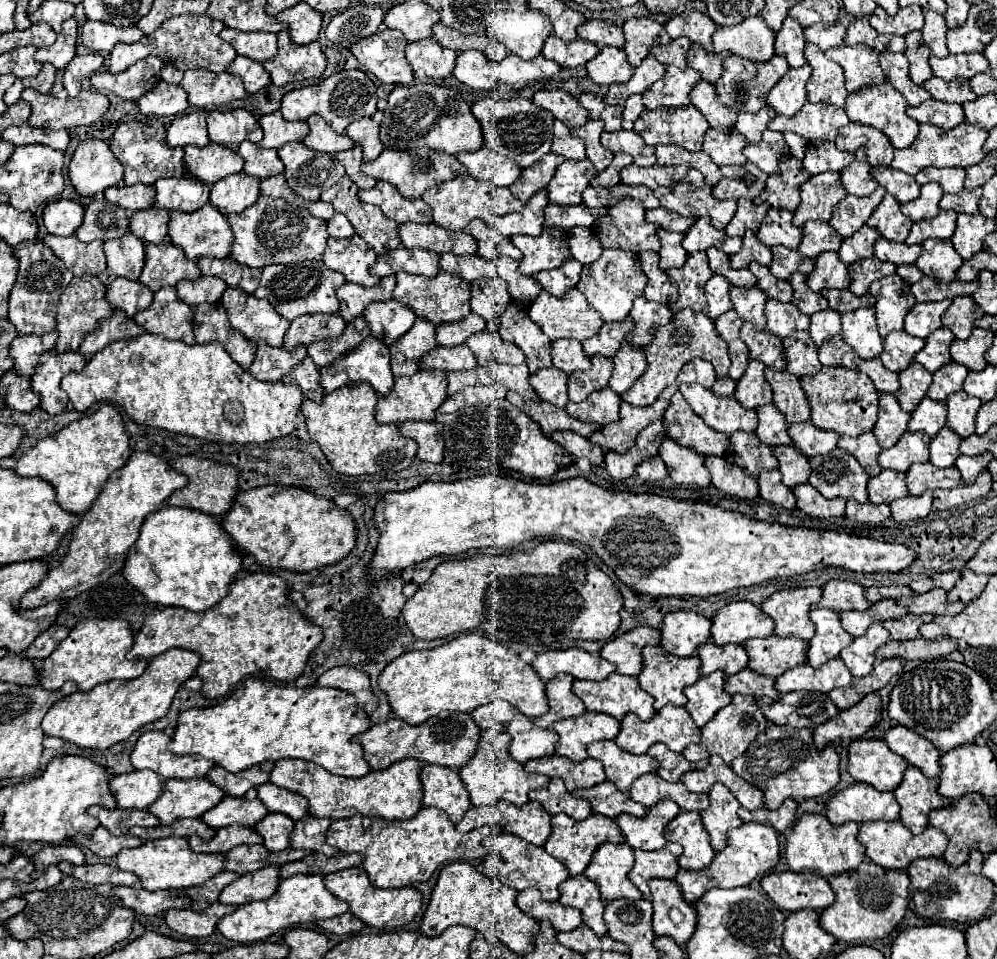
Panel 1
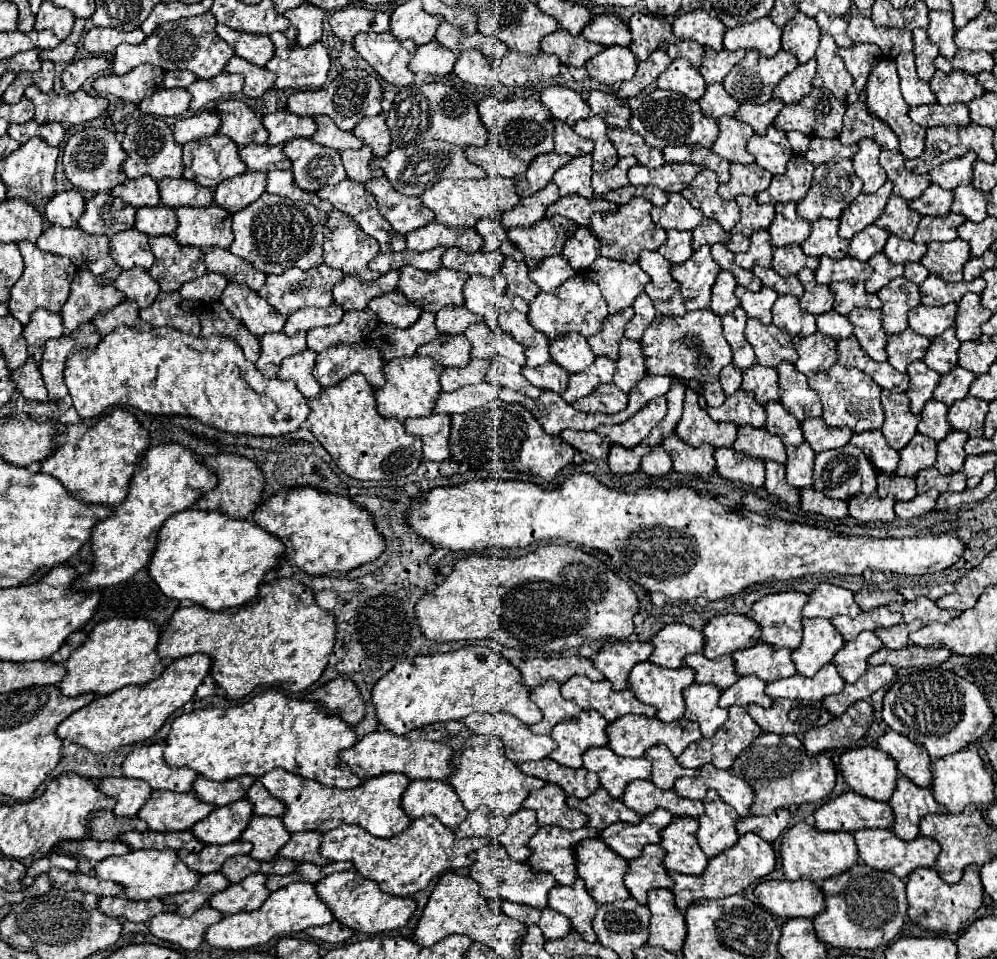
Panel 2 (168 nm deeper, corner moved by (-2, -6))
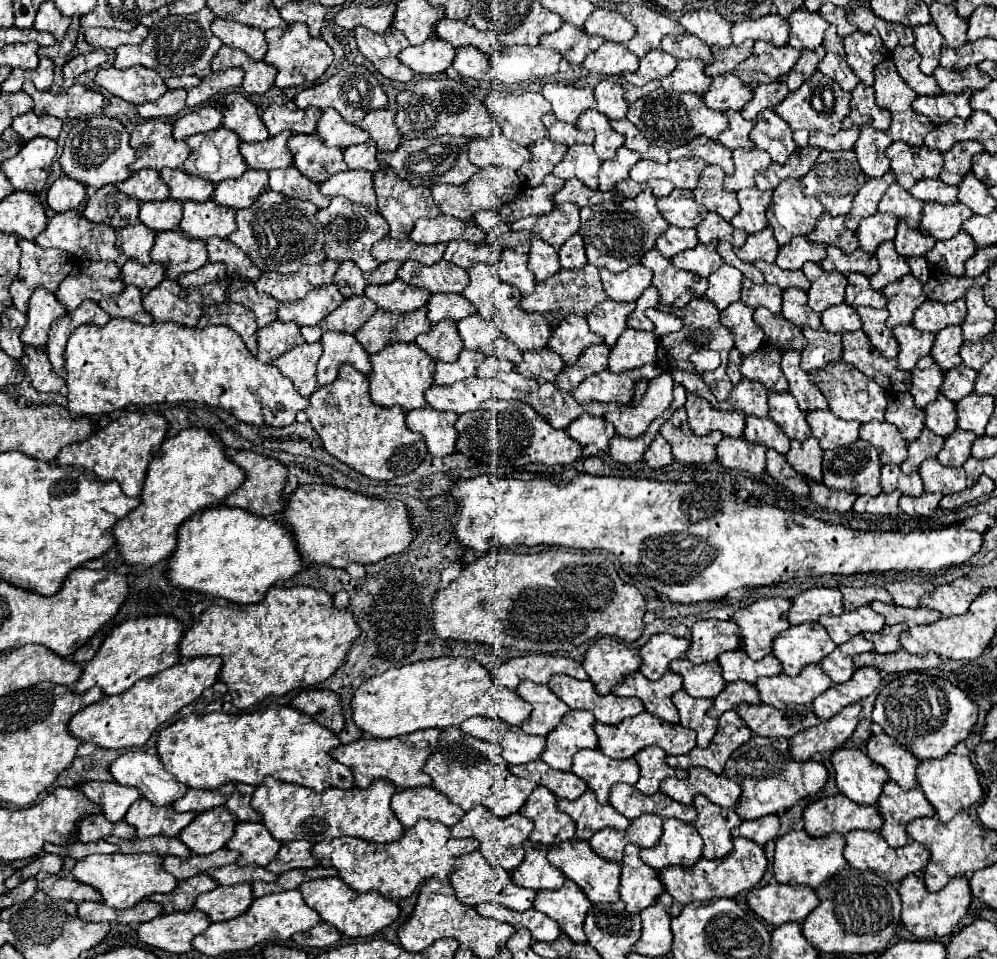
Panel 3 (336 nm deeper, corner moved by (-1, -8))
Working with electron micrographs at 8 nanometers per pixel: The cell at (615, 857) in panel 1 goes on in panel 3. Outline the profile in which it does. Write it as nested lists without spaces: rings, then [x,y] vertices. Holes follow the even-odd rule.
[[[572,838],[572,840],[566,840],[558,846],[552,846],[550,852],[548,852],[548,860],[560,868],[564,872],[564,876],[572,882],[576,882],[584,894],[590,898],[590,902],[594,904],[600,904],[600,902],[618,902],[620,900],[620,894],[618,894],[618,886],[620,886],[620,864],[612,862],[612,860],[606,860],[606,858],[600,858],[586,840],[578,840],[578,838]]]

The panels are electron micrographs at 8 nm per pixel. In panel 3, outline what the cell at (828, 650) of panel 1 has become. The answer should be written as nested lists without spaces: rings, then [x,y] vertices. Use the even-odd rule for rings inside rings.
[[[818,622],[790,626],[786,632],[778,634],[772,646],[772,654],[782,662],[784,674],[796,676],[808,664],[818,664],[830,652],[834,652],[836,644],[828,636],[828,632]]]

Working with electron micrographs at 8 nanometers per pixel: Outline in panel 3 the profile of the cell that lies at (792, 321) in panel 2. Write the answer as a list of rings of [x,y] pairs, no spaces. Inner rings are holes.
[[[788,288],[784,292],[784,300],[782,300],[782,316],[792,322],[794,326],[810,326],[814,330],[818,330],[820,324],[820,314],[816,314],[814,310],[810,310],[806,306],[806,292],[804,290],[794,290]]]

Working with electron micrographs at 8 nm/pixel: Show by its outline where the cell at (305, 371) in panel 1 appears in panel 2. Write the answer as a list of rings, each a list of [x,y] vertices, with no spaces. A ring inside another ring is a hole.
[[[305,348],[303,352],[297,352],[295,356],[285,358],[277,376],[283,380],[293,380],[305,398],[317,396],[321,392],[321,386],[313,376],[315,358],[317,358],[317,352],[311,348]]]

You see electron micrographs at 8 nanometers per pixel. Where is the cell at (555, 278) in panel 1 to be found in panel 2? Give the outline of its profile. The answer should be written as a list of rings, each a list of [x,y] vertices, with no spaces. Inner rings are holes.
[[[563,254],[551,256],[547,260],[541,260],[537,268],[529,268],[531,280],[543,290],[543,292],[553,292],[557,290],[565,280],[569,280],[575,274],[575,270],[567,264],[567,258]]]

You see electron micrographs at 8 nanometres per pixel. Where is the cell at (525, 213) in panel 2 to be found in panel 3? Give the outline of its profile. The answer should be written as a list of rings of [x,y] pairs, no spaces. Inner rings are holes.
[[[548,174],[544,178],[544,182],[536,188],[526,188],[518,194],[518,198],[514,198],[512,202],[508,202],[502,208],[502,218],[506,224],[512,224],[520,218],[526,216],[542,216],[542,214],[550,214],[554,210],[552,204],[552,196],[564,186],[564,182],[560,178],[556,178],[554,174]]]

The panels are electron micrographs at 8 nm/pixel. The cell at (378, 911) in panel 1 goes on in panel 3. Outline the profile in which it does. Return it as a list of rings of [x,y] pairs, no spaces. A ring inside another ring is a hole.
[[[342,878],[310,880],[310,882],[302,884],[298,890],[302,892],[306,904],[310,904],[322,916],[324,922],[330,922],[332,926],[336,926],[342,934],[346,934],[350,938],[372,936],[372,934],[380,932],[382,928],[386,928],[388,924],[392,924],[400,916],[400,908],[394,902],[390,902],[388,898],[384,898],[382,894],[378,894],[376,890],[354,892],[346,882],[342,882]]]

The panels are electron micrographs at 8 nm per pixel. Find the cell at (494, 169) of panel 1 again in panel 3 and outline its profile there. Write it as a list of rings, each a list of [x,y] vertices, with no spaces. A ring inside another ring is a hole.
[[[502,134],[470,140],[470,162],[478,168],[502,166],[502,168],[518,170],[528,160],[530,160],[530,150],[504,138]]]

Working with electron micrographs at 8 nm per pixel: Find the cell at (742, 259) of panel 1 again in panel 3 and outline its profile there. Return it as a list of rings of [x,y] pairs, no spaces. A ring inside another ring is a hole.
[[[764,228],[762,232],[756,232],[756,234],[750,234],[746,244],[736,252],[738,258],[742,262],[756,262],[756,260],[764,260],[768,264],[772,264],[776,260],[776,254],[778,254],[778,242],[768,228]]]

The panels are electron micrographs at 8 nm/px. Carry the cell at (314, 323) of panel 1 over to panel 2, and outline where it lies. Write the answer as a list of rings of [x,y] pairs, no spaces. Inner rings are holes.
[[[331,304],[327,308],[299,308],[299,312],[293,312],[287,318],[283,332],[293,336],[299,330],[307,332],[317,326],[339,324],[341,318],[343,318],[343,308],[339,308],[339,304]]]

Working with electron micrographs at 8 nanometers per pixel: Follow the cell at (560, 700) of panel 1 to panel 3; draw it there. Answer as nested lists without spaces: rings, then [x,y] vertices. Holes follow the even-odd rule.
[[[530,680],[522,682],[516,692],[532,704],[532,714],[530,718],[522,724],[522,730],[526,734],[538,734],[538,736],[548,736],[562,720],[562,716],[570,710],[548,686],[534,684]]]

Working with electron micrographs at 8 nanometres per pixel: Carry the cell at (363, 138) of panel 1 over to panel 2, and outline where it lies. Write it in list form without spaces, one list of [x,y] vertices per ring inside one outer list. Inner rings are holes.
[[[385,114],[377,116],[365,116],[353,130],[357,138],[361,138],[367,146],[371,146],[373,154],[383,158],[391,152],[391,136],[389,128],[385,124]]]

